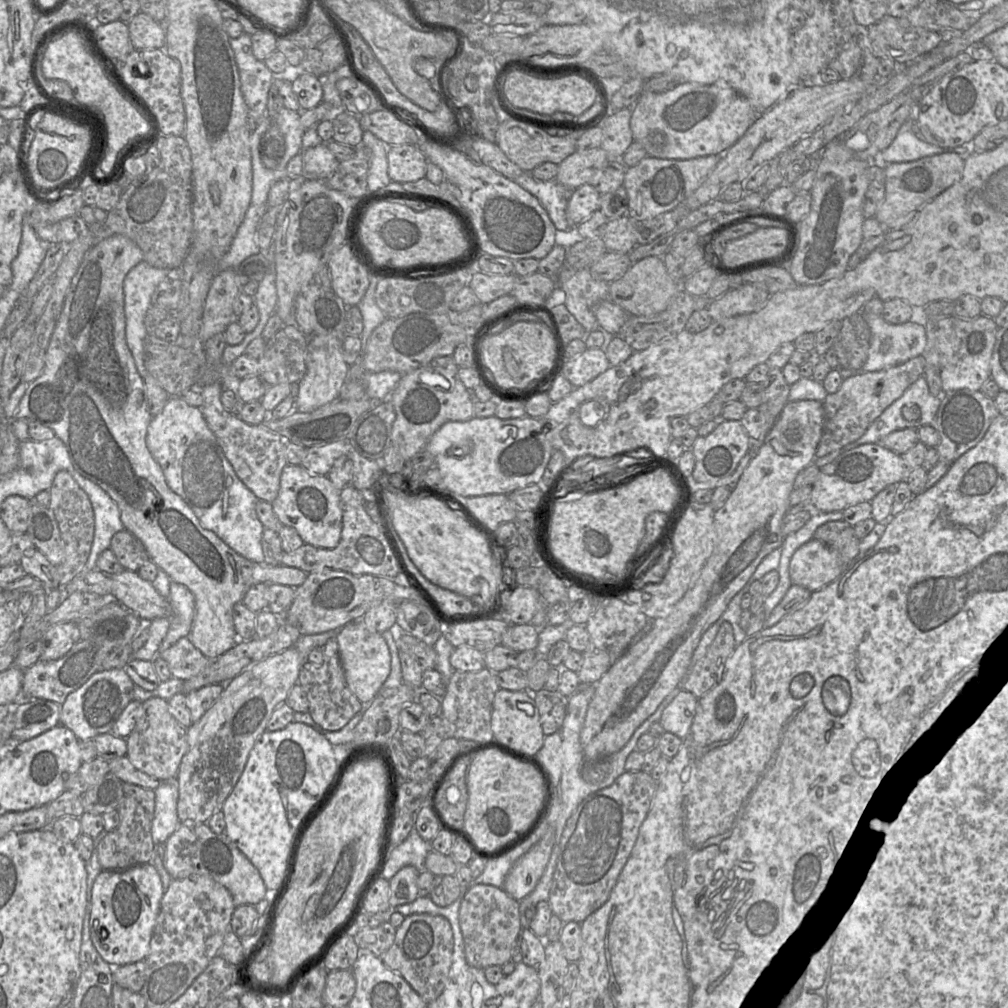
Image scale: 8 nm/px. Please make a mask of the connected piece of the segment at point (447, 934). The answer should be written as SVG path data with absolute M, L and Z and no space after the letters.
M412 914L396 928L395 939L380 957L383 963L400 974L419 996L429 1003L443 991L452 963L453 933L449 921L439 915Z

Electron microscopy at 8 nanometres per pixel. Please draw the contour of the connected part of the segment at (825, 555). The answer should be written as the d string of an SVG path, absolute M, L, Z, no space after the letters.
M812 539L794 552L789 574L792 584L813 593L834 582L845 572L846 567L836 550Z

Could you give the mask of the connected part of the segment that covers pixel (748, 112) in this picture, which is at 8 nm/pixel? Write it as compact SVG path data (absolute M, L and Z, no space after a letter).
M691 82L664 92L643 92L631 111L630 128L634 141L643 145L648 156L662 159L723 154L758 116L750 102L735 90Z

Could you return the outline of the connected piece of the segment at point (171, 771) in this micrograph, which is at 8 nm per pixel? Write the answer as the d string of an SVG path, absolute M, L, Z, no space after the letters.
M152 697L142 702L147 716L148 727L144 731L135 731L126 738L127 754L131 763L143 773L159 781L176 778L183 756L188 750L187 728L179 724L169 711L168 701L160 697Z

